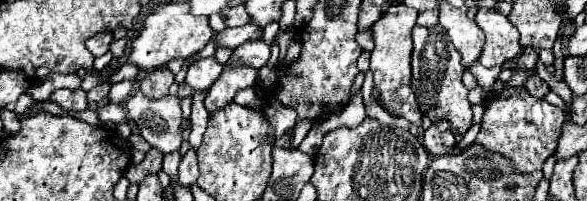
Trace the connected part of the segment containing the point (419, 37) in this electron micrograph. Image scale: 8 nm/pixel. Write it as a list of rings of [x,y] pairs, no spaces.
[[[439,24],[433,28],[415,26],[413,28],[413,42],[415,42],[415,50],[413,50],[411,88],[417,96],[421,112],[435,124],[439,120],[449,120],[453,134],[465,136],[465,132],[473,124],[473,110],[471,110],[471,102],[467,100],[469,90],[461,82],[465,68],[461,64],[459,52],[455,52],[447,32]]]

